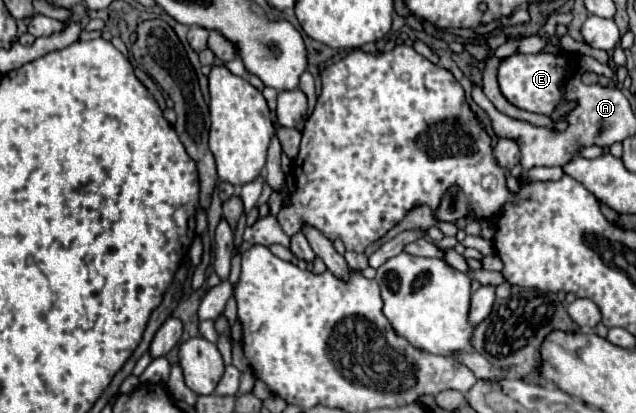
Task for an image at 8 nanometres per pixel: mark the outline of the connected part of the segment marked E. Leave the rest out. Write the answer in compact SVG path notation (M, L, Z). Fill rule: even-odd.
M536 52L536 54L512 54L500 60L498 66L498 84L504 98L528 112L550 116L560 104L564 104L562 88L576 72L576 58L568 58L566 54L550 54L550 52Z

